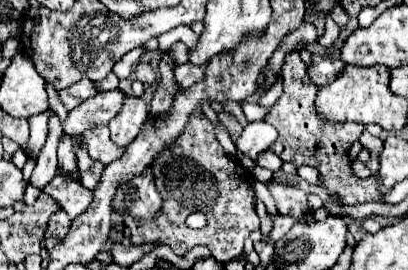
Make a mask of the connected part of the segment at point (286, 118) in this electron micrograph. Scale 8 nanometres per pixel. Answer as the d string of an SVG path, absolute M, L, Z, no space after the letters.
M298 43L294 51L286 55L282 73L284 73L284 93L282 97L270 107L270 113L266 115L266 121L278 129L278 139L272 145L272 151L282 159L290 161L296 167L310 165L320 171L320 189L328 191L330 197L338 199L342 205L356 205L356 203L368 203L368 201L384 201L384 195L380 191L378 179L368 177L360 179L352 173L352 163L348 159L350 145L362 135L364 125L362 123L336 123L322 119L316 113L316 93L318 87L312 83L308 75L308 67L300 58L300 51L306 47L306 43Z

